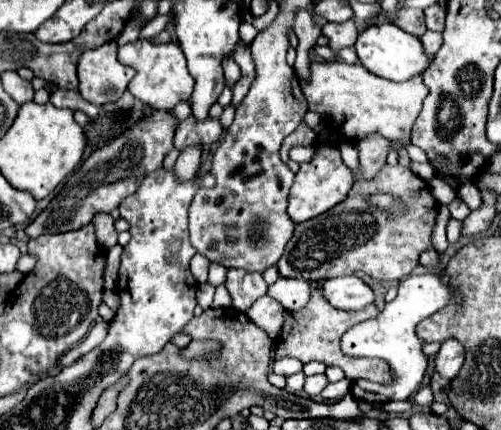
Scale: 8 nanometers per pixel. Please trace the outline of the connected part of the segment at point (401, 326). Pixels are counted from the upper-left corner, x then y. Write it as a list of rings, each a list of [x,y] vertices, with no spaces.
[[[411,275],[401,279],[397,297],[391,303],[385,303],[377,317],[353,325],[351,329],[345,331],[341,339],[341,351],[345,355],[383,359],[391,371],[391,383],[373,383],[367,379],[353,381],[351,393],[355,395],[355,399],[379,405],[387,401],[407,401],[417,393],[427,373],[427,355],[423,353],[425,341],[417,337],[415,327],[417,323],[439,311],[443,305],[447,305],[449,299],[451,287],[447,283],[441,283],[437,275]]]

